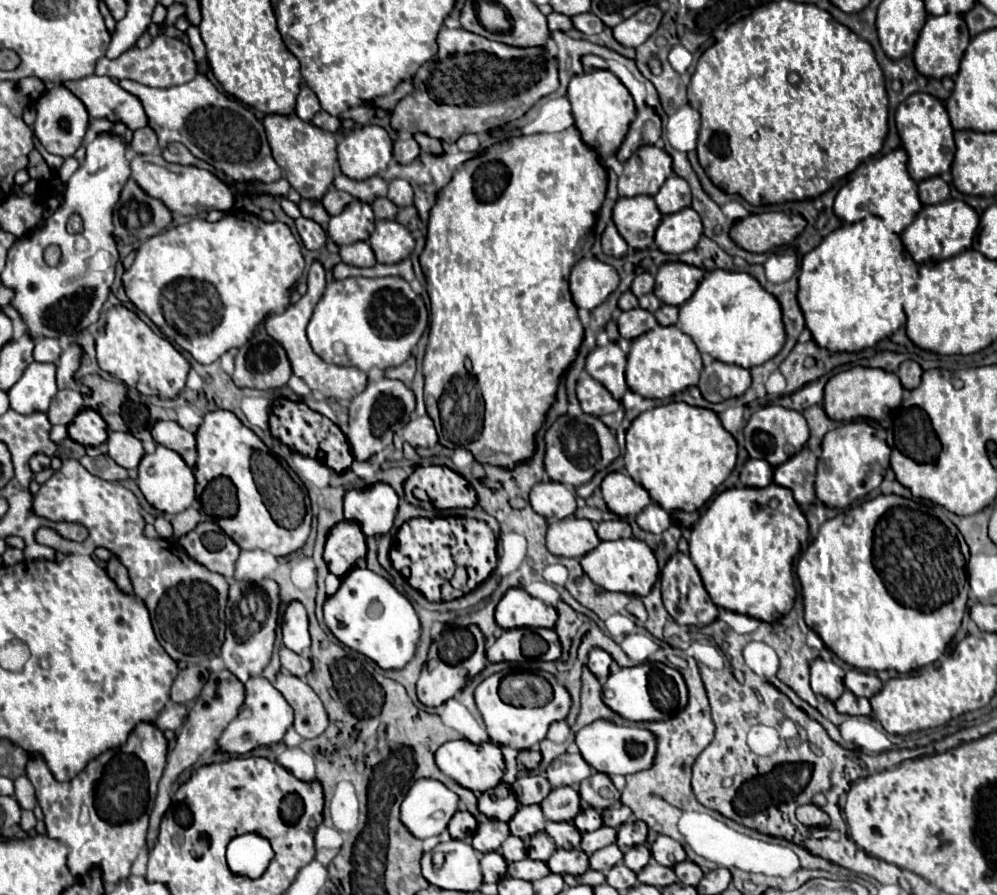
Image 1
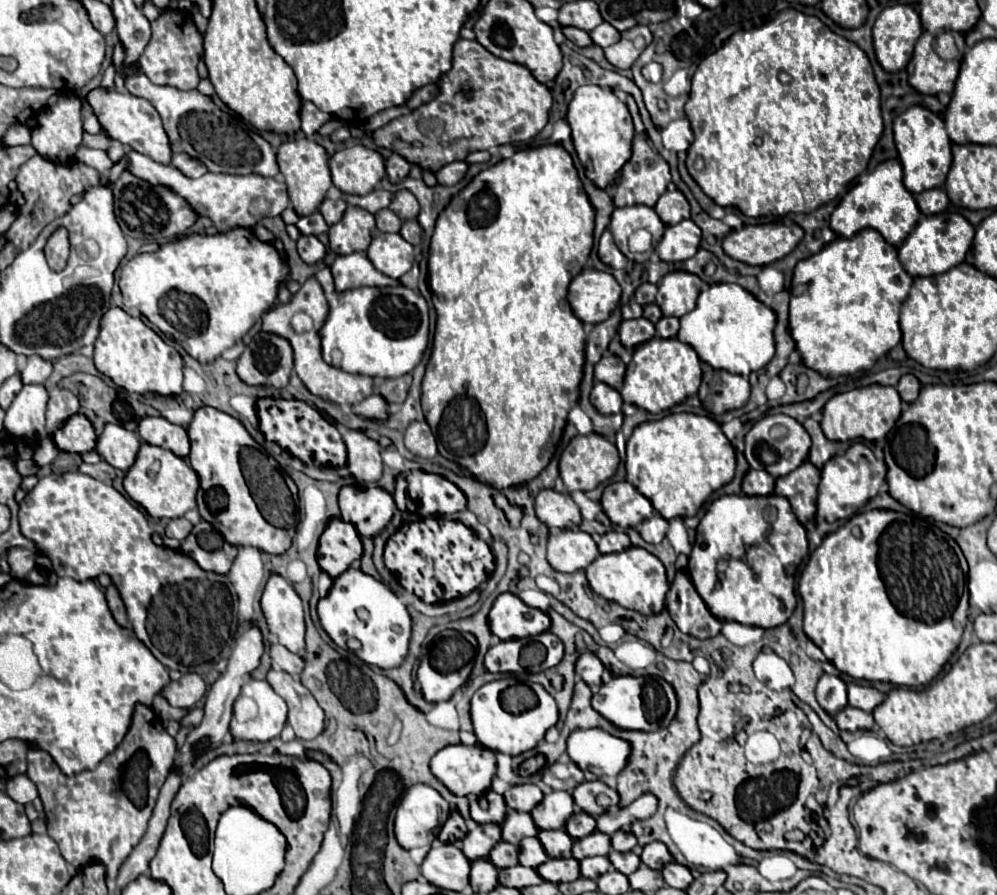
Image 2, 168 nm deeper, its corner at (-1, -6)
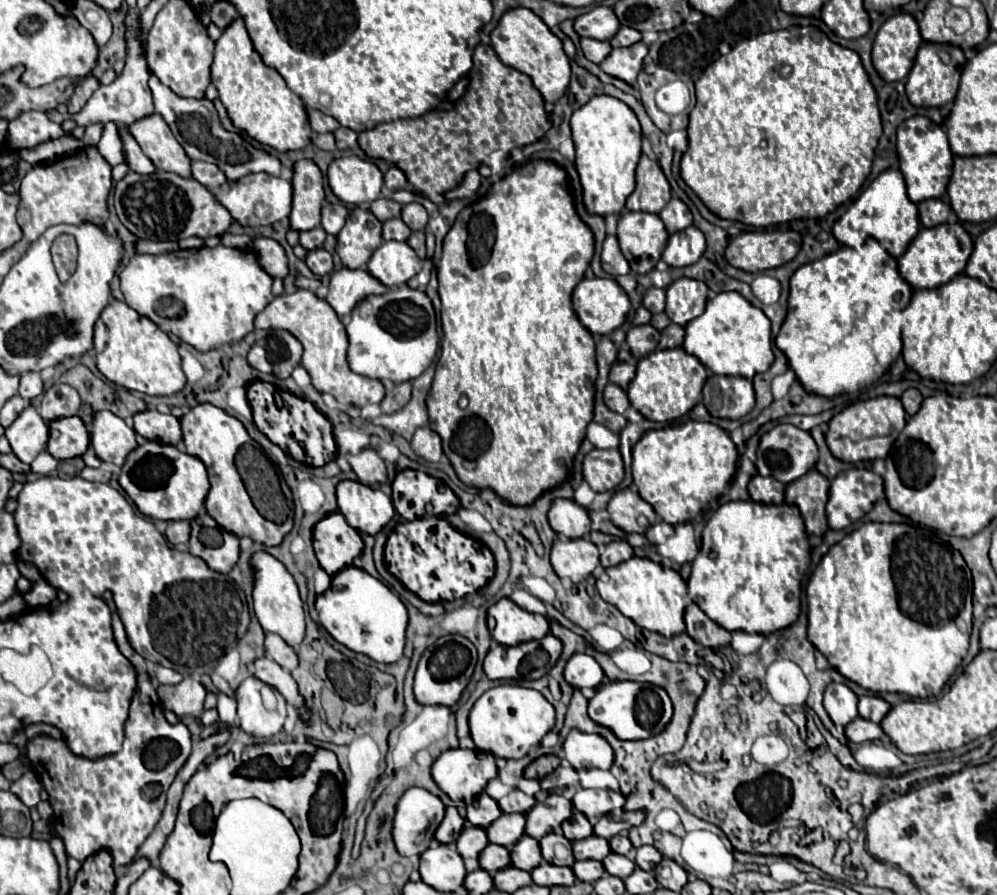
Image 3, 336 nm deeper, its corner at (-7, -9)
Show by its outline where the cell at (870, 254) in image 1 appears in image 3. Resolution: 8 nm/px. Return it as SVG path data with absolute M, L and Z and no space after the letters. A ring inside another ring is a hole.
M869 238L863 246L859 248L849 248L849 246L841 246L837 252L831 252L827 254L827 258L819 258L815 262L809 262L809 264L803 264L793 276L791 276L791 292L789 292L789 312L787 312L787 318L781 326L781 332L779 336L775 338L775 344L785 352L787 360L789 360L789 366L793 368L793 372L797 374L799 382L803 384L805 390L809 392L817 392L819 396L835 396L835 394L851 394L855 390L861 390L869 384L873 384L877 378L883 376L883 372L897 360L897 356L903 358L903 308L909 306L911 298L913 298L913 292L915 290L935 290L935 288L911 288L907 282L903 282L901 274L899 274L899 268L897 268L897 260L887 254L887 250L875 240L875 238Z

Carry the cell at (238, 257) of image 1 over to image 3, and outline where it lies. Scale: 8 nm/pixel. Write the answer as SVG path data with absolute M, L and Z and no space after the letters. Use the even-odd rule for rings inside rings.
M223 244L157 256L137 254L121 272L121 292L127 306L181 342L205 346L199 352L239 342L253 332L255 314L273 300L271 284L273 276L261 268L255 252Z

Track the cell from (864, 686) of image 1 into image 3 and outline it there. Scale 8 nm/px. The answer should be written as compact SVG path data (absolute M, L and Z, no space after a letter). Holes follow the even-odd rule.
M867 694L867 696L859 698L859 716L867 718L871 722L881 722L883 716L889 712L889 708L891 706L881 696Z

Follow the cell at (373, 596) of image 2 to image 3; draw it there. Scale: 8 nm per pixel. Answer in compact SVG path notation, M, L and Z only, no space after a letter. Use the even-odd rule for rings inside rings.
M349 566L333 576L329 590L317 596L315 602L319 622L343 646L361 652L375 662L391 664L403 656L405 630L409 614L405 604L381 580L373 578L361 568Z

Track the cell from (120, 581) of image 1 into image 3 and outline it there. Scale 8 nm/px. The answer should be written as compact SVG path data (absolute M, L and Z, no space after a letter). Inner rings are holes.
M113 612L113 632L119 650L139 674L125 724L123 748L101 760L87 760L71 754L63 740L41 736L27 742L27 758L33 760L31 766L49 794L49 804L53 806L51 830L63 840L67 856L83 862L87 856L107 850L113 866L119 868L135 858L139 846L159 822L165 808L165 792L191 754L191 734L183 722L173 726L165 720L155 686L147 674L145 658L127 642L127 632L117 612Z

